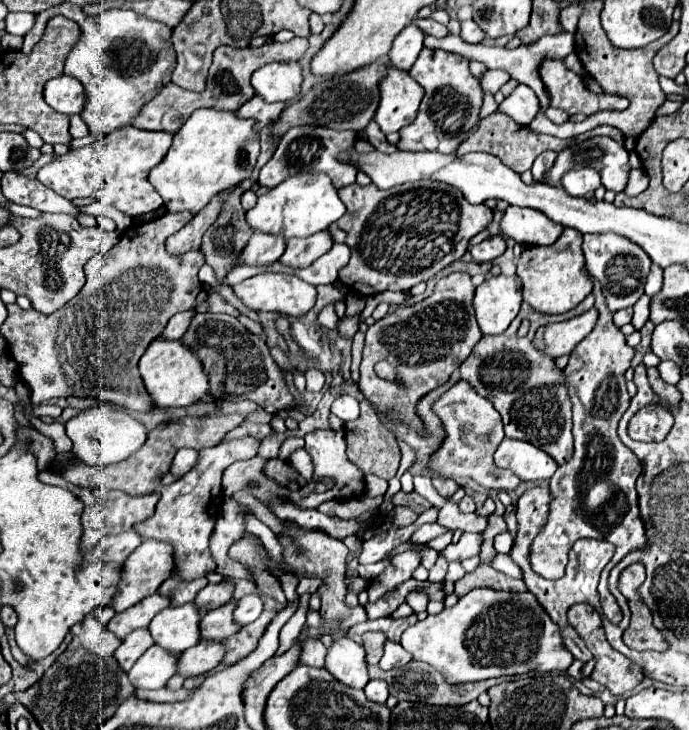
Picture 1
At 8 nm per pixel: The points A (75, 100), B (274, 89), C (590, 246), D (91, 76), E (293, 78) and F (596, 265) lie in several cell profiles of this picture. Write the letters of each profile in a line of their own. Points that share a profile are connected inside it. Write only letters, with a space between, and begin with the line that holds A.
A
B E
C F
D

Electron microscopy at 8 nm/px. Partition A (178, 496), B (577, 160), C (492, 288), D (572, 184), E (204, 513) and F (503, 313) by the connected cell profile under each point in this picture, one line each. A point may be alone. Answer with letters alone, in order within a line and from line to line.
A E
B
C F
D

